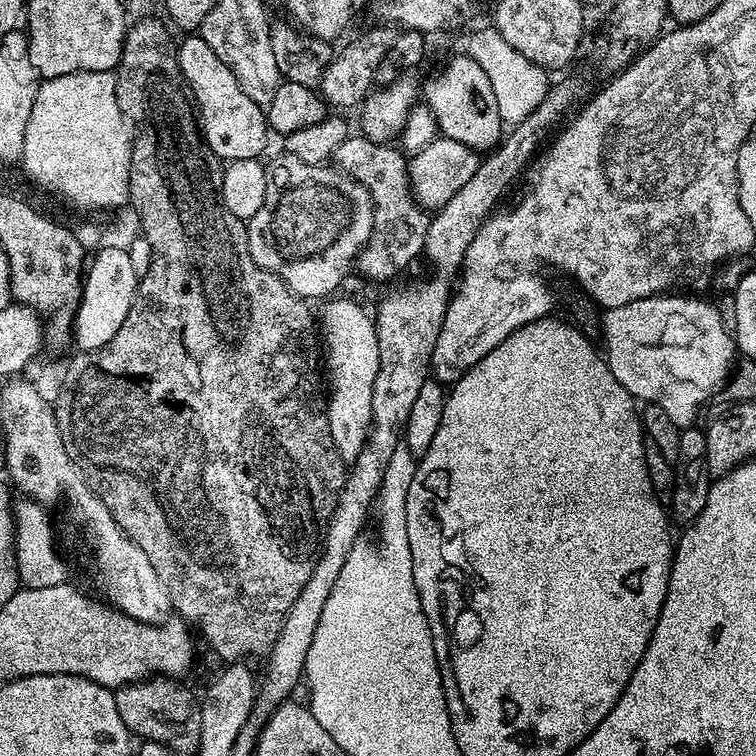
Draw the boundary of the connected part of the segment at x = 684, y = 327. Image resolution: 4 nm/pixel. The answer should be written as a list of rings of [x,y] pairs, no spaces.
[[[661,294],[658,296],[647,296],[646,298],[638,298],[638,302],[626,302],[626,306],[614,306],[607,309],[604,315],[604,348],[602,344],[602,352],[608,362],[608,368],[614,374],[614,378],[618,378],[618,382],[622,382],[622,386],[626,386],[626,390],[631,396],[635,396],[637,401],[644,404],[657,404],[662,406],[662,410],[666,410],[666,414],[670,418],[670,422],[674,422],[674,426],[678,426],[681,430],[691,428],[697,423],[696,415],[700,412],[700,407],[707,402],[708,399],[715,397],[719,393],[723,383],[728,379],[734,368],[734,359],[738,349],[734,343],[734,337],[730,331],[729,325],[724,324],[724,316],[712,304],[707,304],[704,300],[695,300],[692,296],[672,296],[676,294]]]

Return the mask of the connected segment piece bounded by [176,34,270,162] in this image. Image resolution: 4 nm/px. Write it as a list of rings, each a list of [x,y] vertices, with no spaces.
[[[200,35],[185,36],[188,37],[184,41],[179,41],[176,57],[198,113],[204,143],[212,151],[213,157],[220,159],[221,156],[221,161],[224,162],[263,157],[264,147],[268,144],[268,136],[270,137],[265,109],[255,104],[246,90],[242,90],[230,66],[226,66],[226,62],[222,62],[222,58],[218,58],[210,46],[206,46]]]

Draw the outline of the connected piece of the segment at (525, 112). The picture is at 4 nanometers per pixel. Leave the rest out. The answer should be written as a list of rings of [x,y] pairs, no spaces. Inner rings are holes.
[[[495,27],[480,28],[468,36],[466,54],[490,78],[490,87],[494,90],[494,102],[498,102],[498,114],[505,125],[515,126],[535,110],[542,98],[546,98],[550,87],[549,73],[530,62],[518,50],[514,50],[498,34]]]

